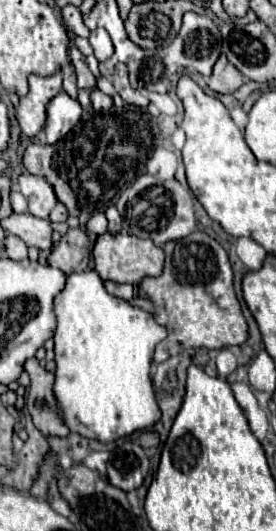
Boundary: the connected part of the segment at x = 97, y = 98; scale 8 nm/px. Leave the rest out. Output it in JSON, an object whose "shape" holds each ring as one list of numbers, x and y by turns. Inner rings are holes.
{"shape":[[97,87,92,90,90,98,92,98,92,106,94,106,94,110,108,110,108,108,114,104,114,102,112,102,112,96,100,92]]}

